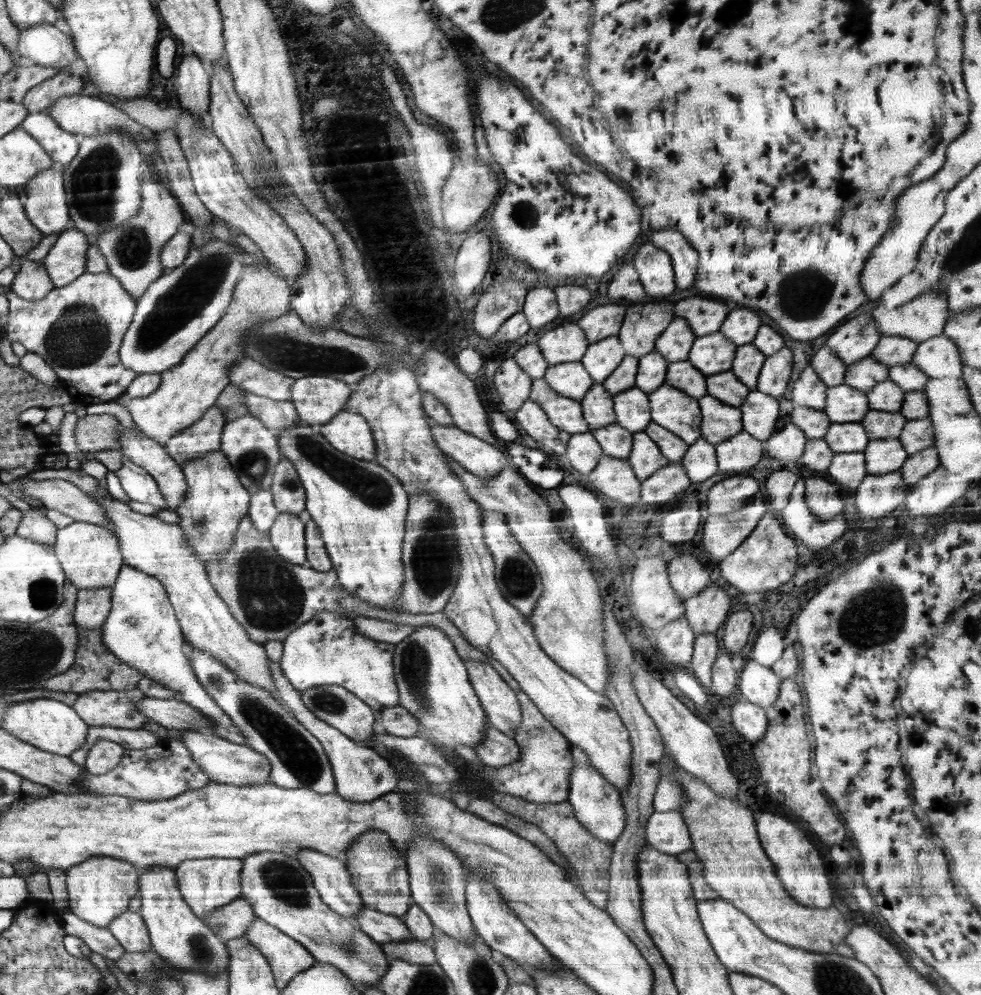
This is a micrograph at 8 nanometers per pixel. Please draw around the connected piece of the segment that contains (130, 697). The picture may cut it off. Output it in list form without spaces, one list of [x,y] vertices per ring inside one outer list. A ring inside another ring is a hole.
[[[140,689],[127,691],[94,690],[79,693],[72,704],[84,722],[91,726],[113,726],[123,729],[140,729],[150,719],[135,705],[145,697]]]

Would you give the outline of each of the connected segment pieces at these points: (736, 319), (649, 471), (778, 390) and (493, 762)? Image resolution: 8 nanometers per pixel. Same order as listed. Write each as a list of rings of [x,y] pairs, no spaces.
[[[731,306],[719,332],[737,346],[742,346],[752,343],[761,326],[760,317],[754,311]]]
[[[644,431],[633,433],[633,445],[627,459],[640,482],[671,463]]]
[[[788,348],[767,356],[760,369],[756,390],[775,399],[782,396],[790,386],[792,365],[792,352]]]
[[[487,727],[483,740],[474,747],[476,755],[486,767],[504,767],[518,761],[520,747],[512,736],[494,727]]]

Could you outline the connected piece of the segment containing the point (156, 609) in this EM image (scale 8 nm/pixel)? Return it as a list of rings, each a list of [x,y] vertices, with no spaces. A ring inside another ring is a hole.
[[[123,566],[119,572],[119,580],[111,586],[113,600],[110,616],[102,626],[104,646],[146,677],[163,684],[167,689],[177,692],[180,701],[196,707],[211,720],[214,734],[242,746],[248,746],[248,740],[242,730],[232,722],[232,719],[215,703],[215,699],[200,686],[191,661],[182,651],[184,644],[183,629],[179,625],[171,602],[168,602],[163,583],[152,575],[138,570],[136,567]]]

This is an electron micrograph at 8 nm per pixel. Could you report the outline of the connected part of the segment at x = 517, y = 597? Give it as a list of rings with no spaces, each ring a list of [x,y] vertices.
[[[484,511],[482,527],[484,542],[487,543],[488,550],[491,550],[492,559],[495,560],[498,590],[514,608],[529,616],[543,591],[540,573],[535,563],[524,552],[523,546],[520,546],[518,539],[512,534],[505,514],[496,511]]]

